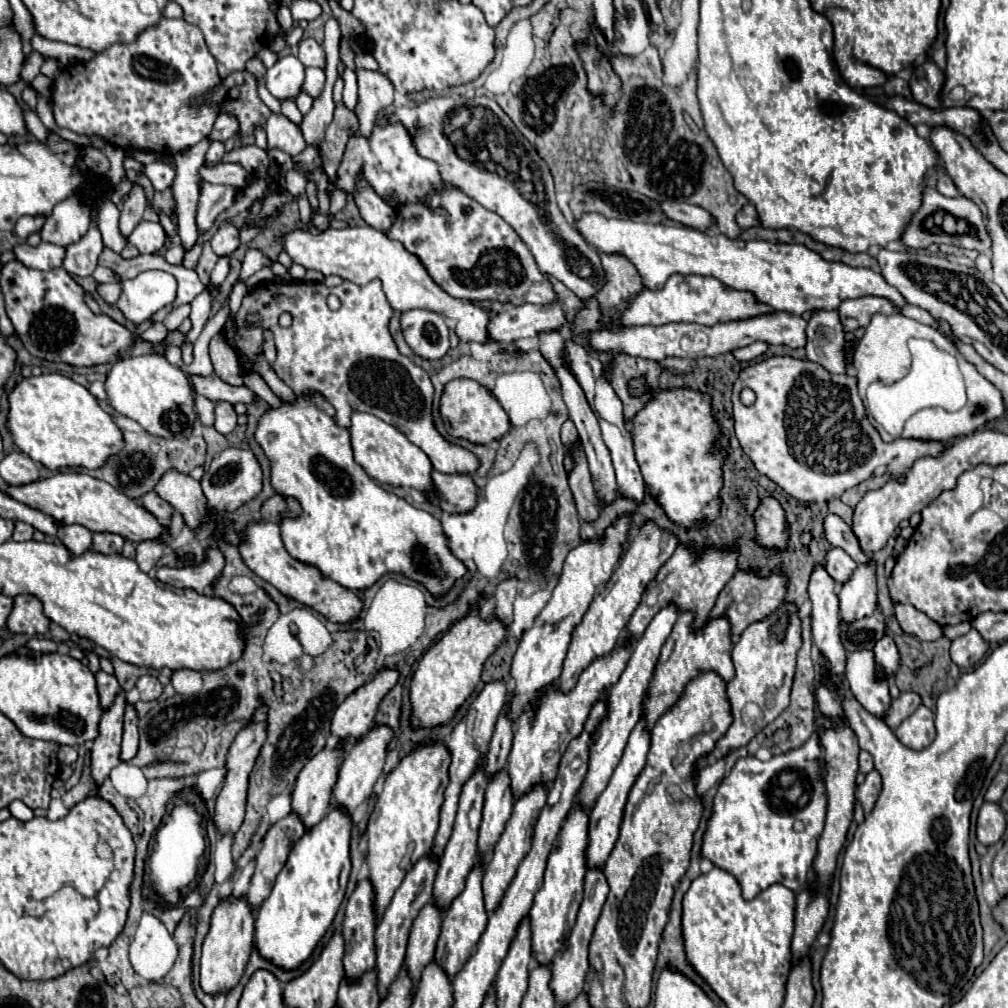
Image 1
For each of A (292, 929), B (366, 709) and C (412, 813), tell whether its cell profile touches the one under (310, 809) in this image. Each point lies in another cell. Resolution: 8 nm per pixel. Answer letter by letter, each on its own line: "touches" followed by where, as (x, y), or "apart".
A: touches (320, 818)
B: touches (343, 738)
C: apart

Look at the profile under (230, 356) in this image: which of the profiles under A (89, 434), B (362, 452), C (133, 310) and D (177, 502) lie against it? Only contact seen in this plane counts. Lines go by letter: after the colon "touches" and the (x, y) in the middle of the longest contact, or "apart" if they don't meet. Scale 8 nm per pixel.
A: apart
B: apart
C: apart
D: apart

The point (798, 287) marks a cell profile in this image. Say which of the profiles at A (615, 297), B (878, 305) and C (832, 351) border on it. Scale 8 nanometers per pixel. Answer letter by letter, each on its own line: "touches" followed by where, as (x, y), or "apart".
A: touches (628, 259)
B: touches (869, 295)
C: touches (824, 309)

